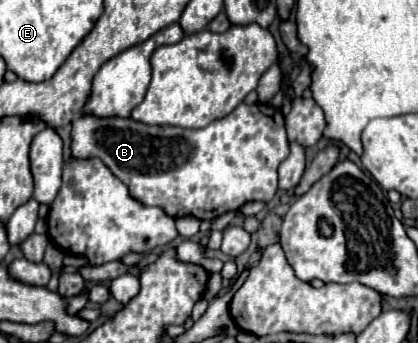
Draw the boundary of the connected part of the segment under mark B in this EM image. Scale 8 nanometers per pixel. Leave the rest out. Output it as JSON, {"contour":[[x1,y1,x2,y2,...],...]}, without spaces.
{"contour":[[239,104,229,116,213,120,199,130,175,126,149,126,131,118,99,118,83,114,73,120,71,156,79,160,99,158,129,188,129,196,143,206,159,206,171,218,193,216,199,220,215,220,217,216,237,210,245,202,271,202,277,194,277,168,289,156,289,142,281,108,271,104]]}

